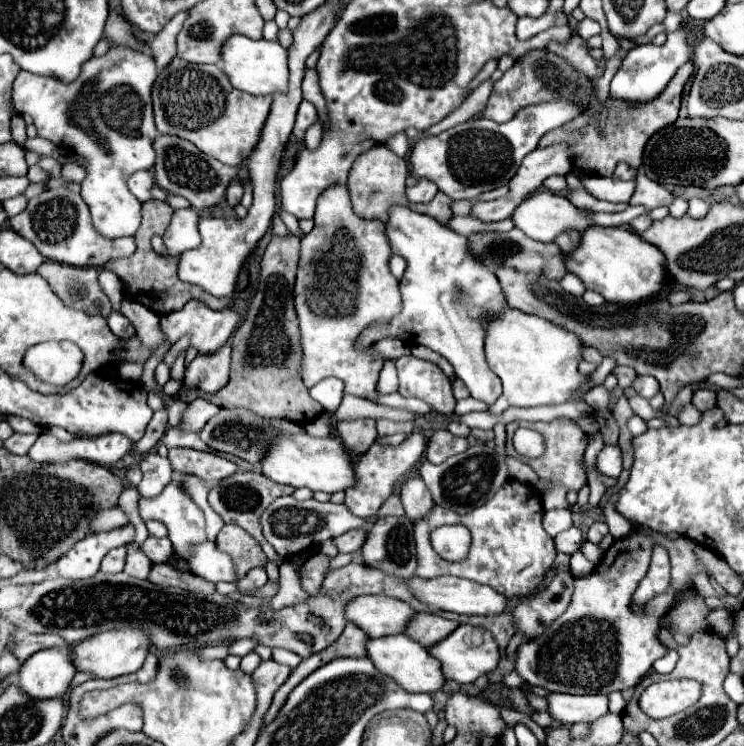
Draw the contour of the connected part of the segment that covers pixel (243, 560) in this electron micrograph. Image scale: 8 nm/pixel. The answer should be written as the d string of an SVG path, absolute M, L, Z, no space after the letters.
M225 525L219 531L217 549L225 551L233 559L237 579L245 577L245 573L253 567L263 567L267 561L259 543L247 531L243 531L237 525Z

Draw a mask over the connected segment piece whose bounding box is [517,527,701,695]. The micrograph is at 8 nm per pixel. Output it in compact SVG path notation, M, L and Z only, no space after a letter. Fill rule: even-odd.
M647 527L635 529L631 537L615 541L591 575L575 579L575 593L569 609L557 617L557 621L553 621L537 641L525 641L519 645L517 651L535 651L535 687L573 695L607 695L611 691L623 691L609 687L635 687L651 669L653 661L663 657L667 651L657 639L659 617L669 611L679 587L691 585L691 575L701 571L693 547L695 543L689 539L679 537L671 541ZM657 543L667 547L671 557L671 589L669 593L647 601L645 615L635 615L629 609L631 597L649 567L651 549Z

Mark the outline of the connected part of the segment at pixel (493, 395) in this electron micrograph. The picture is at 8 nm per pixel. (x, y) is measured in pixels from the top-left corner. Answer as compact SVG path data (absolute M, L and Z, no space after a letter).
M405 205L389 209L385 235L391 251L407 261L405 275L399 281L403 309L389 323L373 323L373 327L367 327L359 335L357 347L371 347L385 337L405 341L407 335L407 343L415 341L443 355L453 365L455 375L463 379L473 399L481 399L487 405L495 403L501 395L501 379L487 367L483 355L485 333L481 327L485 319L493 317L505 305L497 277L471 257L467 237L453 233L433 217L415 213Z

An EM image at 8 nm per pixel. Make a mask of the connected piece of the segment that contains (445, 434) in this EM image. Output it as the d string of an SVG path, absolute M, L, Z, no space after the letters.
M439 429L433 433L433 437L429 439L429 445L427 445L427 451L425 451L425 457L429 463L435 463L439 465L441 461L457 455L457 453L463 453L467 449L467 439L465 437L453 437L449 435L449 431L445 429Z

